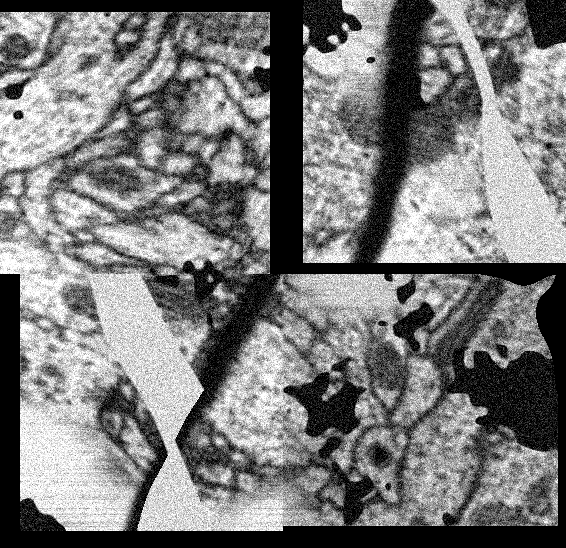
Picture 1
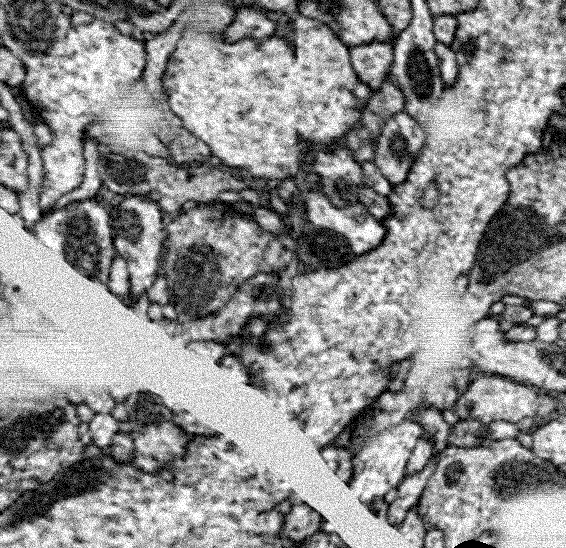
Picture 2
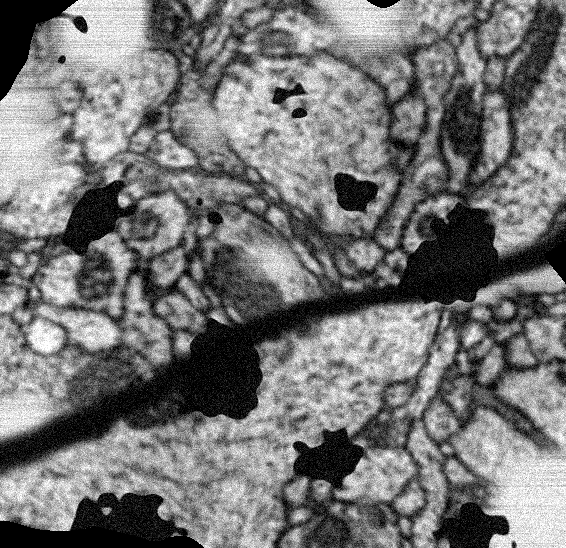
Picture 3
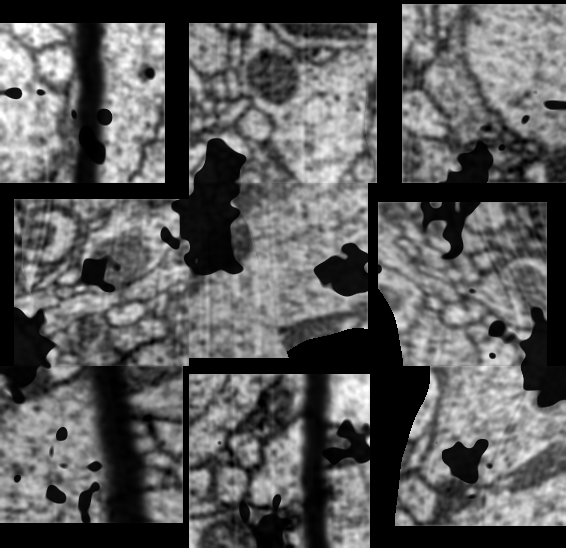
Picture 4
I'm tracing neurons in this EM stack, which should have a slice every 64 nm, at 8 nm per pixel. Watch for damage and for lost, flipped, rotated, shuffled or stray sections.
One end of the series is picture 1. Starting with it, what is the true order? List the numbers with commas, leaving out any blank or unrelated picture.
1, 3, 4, 2

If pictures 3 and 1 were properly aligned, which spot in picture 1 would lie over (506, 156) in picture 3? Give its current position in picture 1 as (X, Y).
(431, 401)

